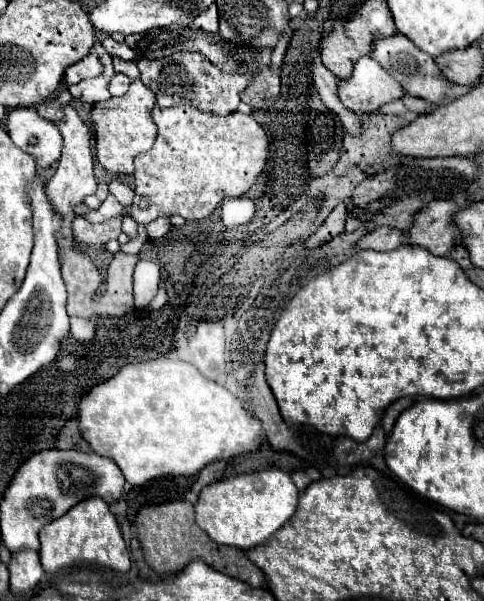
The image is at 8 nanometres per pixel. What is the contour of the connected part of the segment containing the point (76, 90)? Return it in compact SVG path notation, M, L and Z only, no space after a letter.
M93 31L93 33L95 33L93 51L95 51L95 55L99 57L99 61L103 63L105 69L103 69L103 73L101 73L97 79L85 79L85 81L73 85L73 89L71 89L71 91L73 91L71 95L73 95L75 99L81 99L83 103L89 103L89 105L111 99L111 93L109 93L107 85L109 85L111 77L115 75L115 69L113 69L113 63L111 63L111 55L103 49L103 45L101 45L101 41L99 41L99 37L97 37L97 31Z

